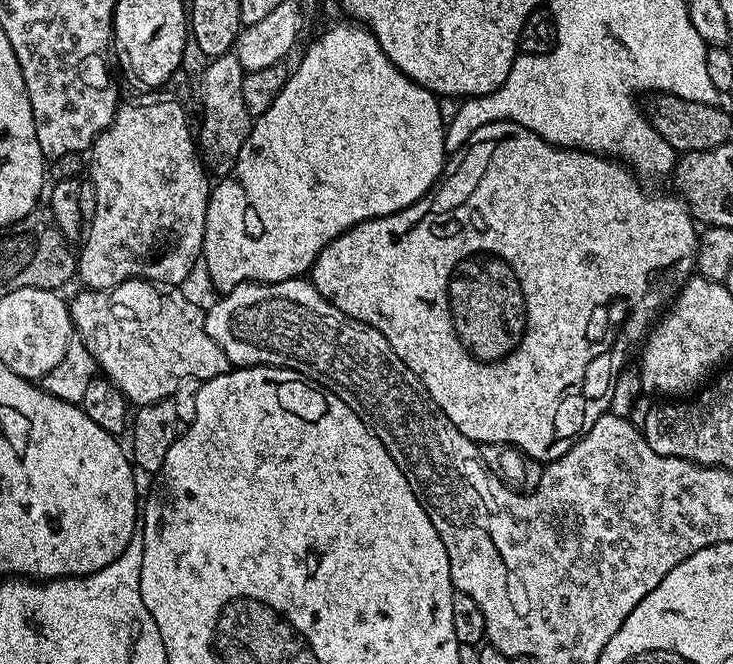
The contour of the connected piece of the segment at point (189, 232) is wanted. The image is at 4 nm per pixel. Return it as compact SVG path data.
M156 100L153 104L124 104L116 109L110 126L92 143L90 149L90 183L96 195L98 206L94 210L94 218L83 237L84 249L78 252L78 280L88 290L116 290L127 280L140 280L136 282L156 282L161 280L164 286L180 286L180 283L192 272L192 267L197 267L204 251L204 223L206 222L206 206L210 195L210 176L206 171L199 155L198 144L194 139L194 132L188 129L188 120L184 117L184 108L176 100Z

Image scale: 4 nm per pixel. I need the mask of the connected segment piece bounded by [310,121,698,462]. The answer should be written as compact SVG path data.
M512 121L490 122L489 125L482 126L481 129L471 134L468 143L447 161L446 167L434 187L418 202L406 206L406 210L398 210L389 216L379 216L373 220L362 222L358 226L346 230L338 238L334 238L334 242L327 244L312 263L310 282L318 290L318 294L322 294L322 298L326 298L342 314L346 314L351 320L368 324L374 330L381 332L386 338L386 342L390 342L394 354L398 354L398 358L402 358L402 362L406 362L408 369L420 379L425 392L430 394L430 398L440 407L442 414L446 414L446 418L450 418L450 422L454 422L454 426L458 426L458 430L462 434L466 434L468 440L474 441L478 446L481 444L509 444L510 447L517 448L518 451L530 458L541 462L551 462L562 458L562 454L566 454L572 449L576 445L576 441L590 430L590 426L594 426L594 422L598 422L598 418L609 411L615 383L620 372L626 368L624 359L627 358L628 351L632 347L635 349L647 337L658 317L665 311L666 305L675 297L684 281L693 275L696 267L698 224L693 220L692 213L688 211L687 204L676 194L651 196L639 183L643 184L636 173L615 158L595 156L593 152L578 152L571 148L556 147L548 144L538 134L532 133L526 126L515 124Z

